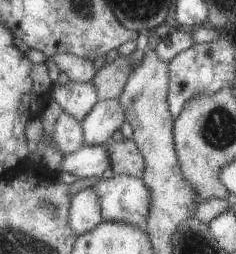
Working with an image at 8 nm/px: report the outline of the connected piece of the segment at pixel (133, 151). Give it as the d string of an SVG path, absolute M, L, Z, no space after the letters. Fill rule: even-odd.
M111 139L105 144L109 151L111 168L117 174L141 178L145 170L145 159L138 144L131 139L115 142Z

